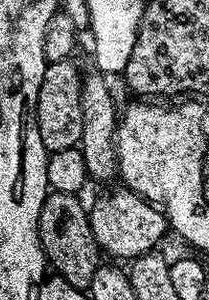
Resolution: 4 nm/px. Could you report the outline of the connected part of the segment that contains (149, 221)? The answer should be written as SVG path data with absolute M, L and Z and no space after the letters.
M125 187L114 189L106 193L93 206L88 209L90 222L92 223L92 235L96 239L99 250L106 253L107 258L126 257L133 259L157 250L162 241L162 236L168 233L168 222L165 213L157 205L145 201L139 193Z

